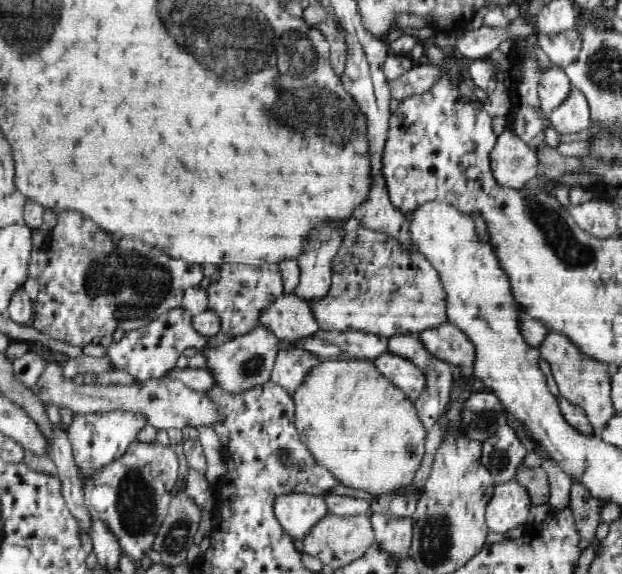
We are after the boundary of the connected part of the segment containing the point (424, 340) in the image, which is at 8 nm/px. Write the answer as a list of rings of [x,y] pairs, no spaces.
[[[447,322],[435,329],[427,329],[419,334],[419,341],[432,356],[451,366],[465,364],[469,368],[475,360],[475,349],[463,332]]]

